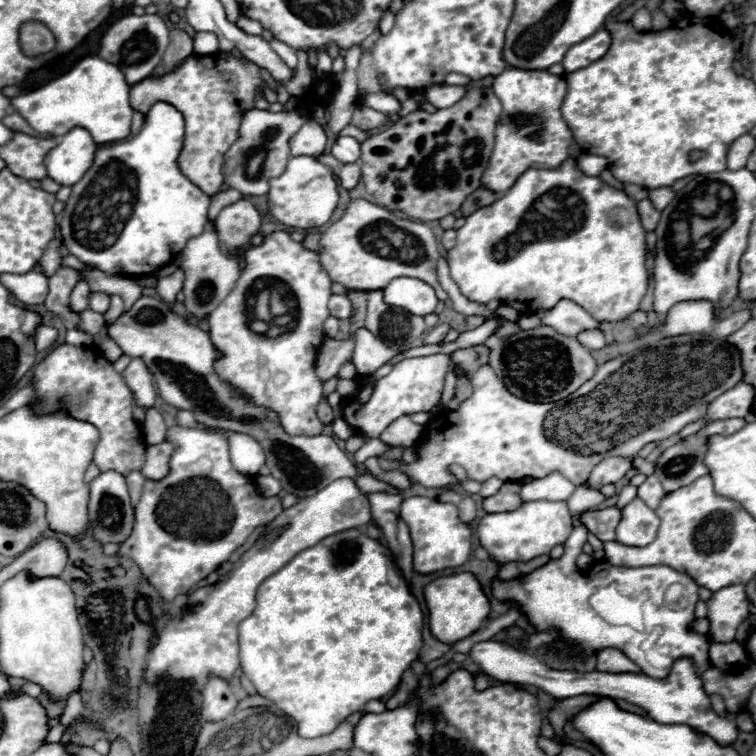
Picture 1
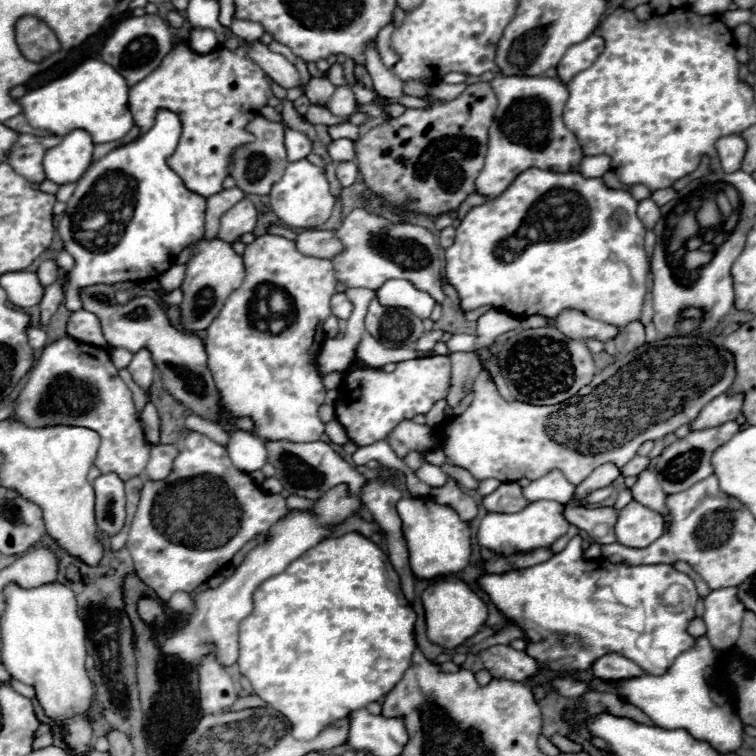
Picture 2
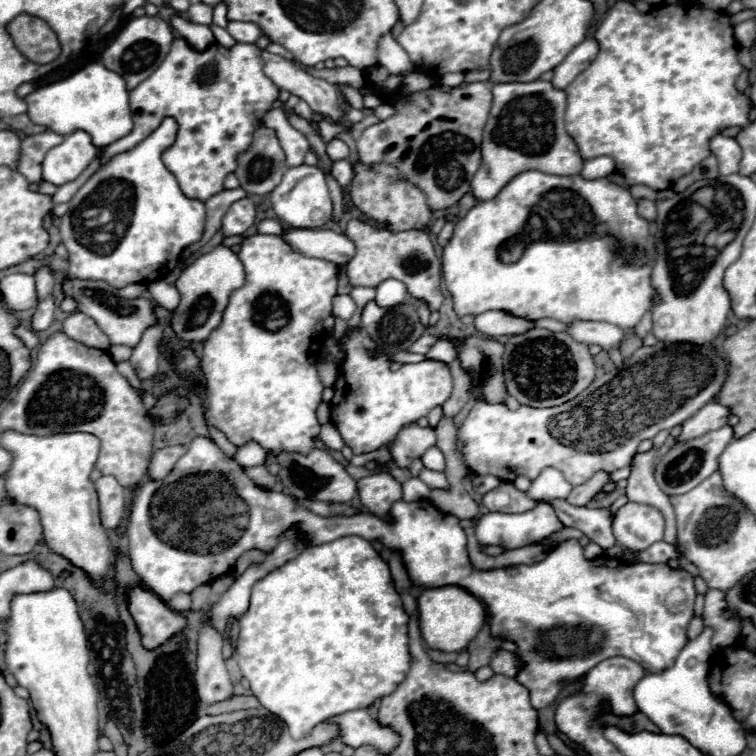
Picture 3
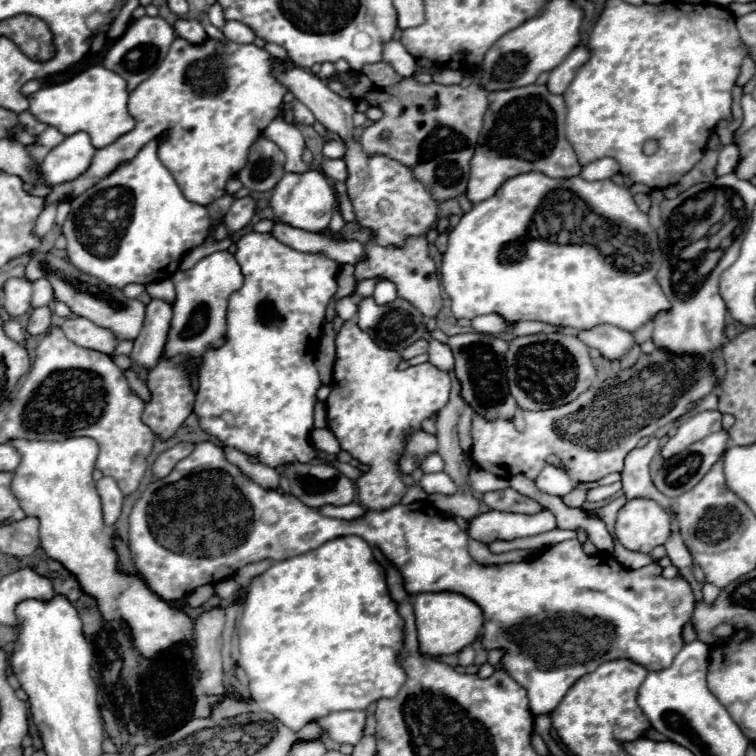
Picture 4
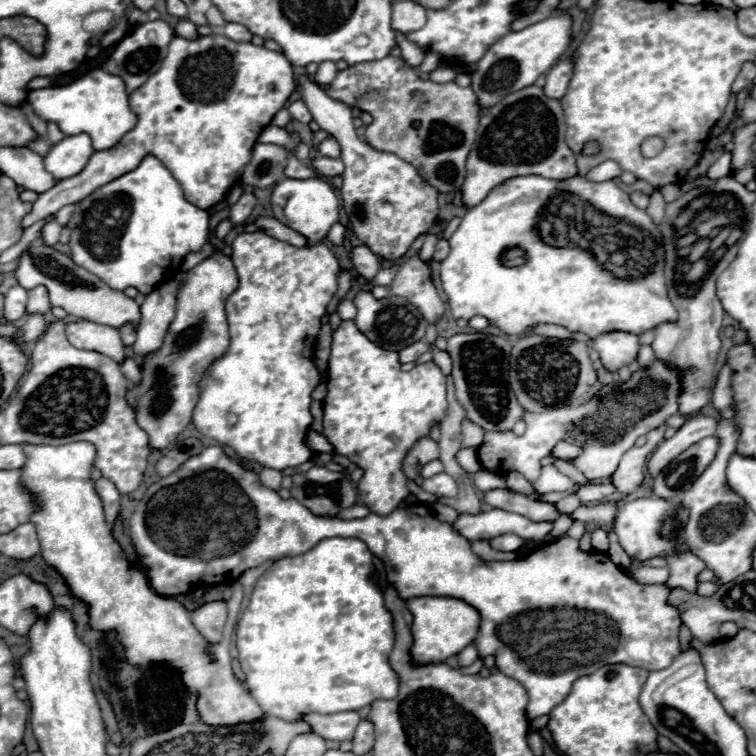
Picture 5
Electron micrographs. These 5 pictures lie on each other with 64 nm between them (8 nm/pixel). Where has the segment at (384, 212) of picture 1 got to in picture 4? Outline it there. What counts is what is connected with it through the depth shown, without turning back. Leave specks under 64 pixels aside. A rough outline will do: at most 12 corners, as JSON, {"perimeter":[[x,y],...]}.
{"perimeter":[[426,236],[404,246],[364,242],[356,282],[392,280],[432,318],[442,308]]}

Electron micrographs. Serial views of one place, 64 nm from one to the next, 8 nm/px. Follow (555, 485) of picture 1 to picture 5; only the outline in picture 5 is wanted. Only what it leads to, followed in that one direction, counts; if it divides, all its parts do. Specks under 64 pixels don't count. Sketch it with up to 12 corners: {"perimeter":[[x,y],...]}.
{"perimeter":[[544,466],[534,488],[546,492],[570,492],[574,482],[554,466]]}

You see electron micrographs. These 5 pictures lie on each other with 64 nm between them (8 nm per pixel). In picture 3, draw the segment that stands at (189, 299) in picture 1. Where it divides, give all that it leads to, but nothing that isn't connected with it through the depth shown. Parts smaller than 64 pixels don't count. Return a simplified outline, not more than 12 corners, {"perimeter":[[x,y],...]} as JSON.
{"perimeter":[[218,244],[176,282],[172,316],[186,344],[220,324],[244,284],[238,254]]}

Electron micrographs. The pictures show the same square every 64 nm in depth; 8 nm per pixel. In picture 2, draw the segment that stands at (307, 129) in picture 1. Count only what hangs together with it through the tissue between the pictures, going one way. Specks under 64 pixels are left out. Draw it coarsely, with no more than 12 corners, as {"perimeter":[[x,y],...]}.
{"perimeter":[[286,130],[288,160],[312,152],[312,140],[298,130]]}

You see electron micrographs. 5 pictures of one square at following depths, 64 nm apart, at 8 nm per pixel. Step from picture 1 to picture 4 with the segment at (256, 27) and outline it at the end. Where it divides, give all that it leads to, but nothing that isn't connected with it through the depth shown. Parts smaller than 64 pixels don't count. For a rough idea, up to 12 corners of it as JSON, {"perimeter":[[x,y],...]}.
{"perimeter":[[228,22],[222,32],[232,42],[252,42],[256,34],[242,22]]}

